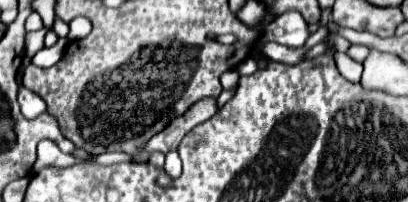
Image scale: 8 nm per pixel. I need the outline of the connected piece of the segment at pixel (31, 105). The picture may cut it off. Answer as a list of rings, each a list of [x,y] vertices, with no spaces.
[[[20,87],[20,91],[18,91],[18,103],[20,103],[22,115],[26,119],[34,119],[34,117],[38,117],[40,113],[46,111],[46,103],[36,93],[32,93],[26,87]]]

